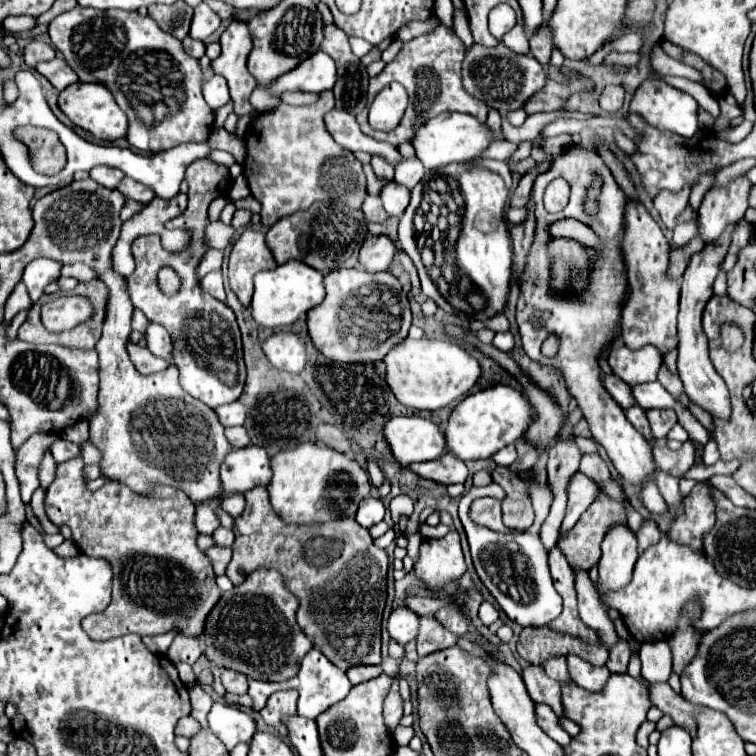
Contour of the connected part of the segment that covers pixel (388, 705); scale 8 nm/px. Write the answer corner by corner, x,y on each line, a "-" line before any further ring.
394,676
392,690
388,692
388,696
384,700
384,722
386,722
386,728
390,732
398,726
398,722
400,722
400,718
404,714
404,702
402,702
402,696
400,696
400,690
398,690
398,680
400,678

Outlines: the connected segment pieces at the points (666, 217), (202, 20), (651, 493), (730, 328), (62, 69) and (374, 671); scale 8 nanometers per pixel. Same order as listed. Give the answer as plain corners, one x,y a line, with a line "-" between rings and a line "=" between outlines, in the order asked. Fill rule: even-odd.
684,188
678,194
660,192
654,198
654,208
660,212
660,218
666,224
666,228
670,228
670,230
676,228
678,216
688,208
688,196
690,196
690,188
=
200,4
194,8
194,18
192,18
192,28
190,36
196,40
206,42
208,36
220,26
220,18
210,10
208,4
=
648,482
648,486
644,486
640,490
640,494
642,494
642,502
644,502
644,506
648,508
650,514
656,514
656,516
664,516
666,514
668,506
666,506
664,498
660,496
658,486
654,482
=
726,322
724,326
720,326
720,340
728,352
736,352
744,344
744,330
738,324
=
54,58
54,60
50,60
50,62
40,62
40,64
36,64
36,70
38,70
42,76
46,76
56,90
64,90
64,88
68,88
70,84
78,82
76,72
74,72
62,58
=
352,666
352,668
348,668
346,674
352,684
362,684
372,678
378,678
382,674
382,668
380,666

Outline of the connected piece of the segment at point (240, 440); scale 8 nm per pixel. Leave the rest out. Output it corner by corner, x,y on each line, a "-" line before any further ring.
242,426
228,428
228,430
226,430
226,438
228,438
236,448
244,448
244,446
248,446
248,444
250,444
248,432
246,432

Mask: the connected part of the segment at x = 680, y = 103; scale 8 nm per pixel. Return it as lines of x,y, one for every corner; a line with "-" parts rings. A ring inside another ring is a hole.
646,80
636,90
632,104
630,104
630,112
640,114
648,124
658,126
660,130
670,130
670,132
684,136
684,138
692,138
694,132
698,130
698,110
700,110
700,106
690,94
680,92
674,86
660,82
660,80

